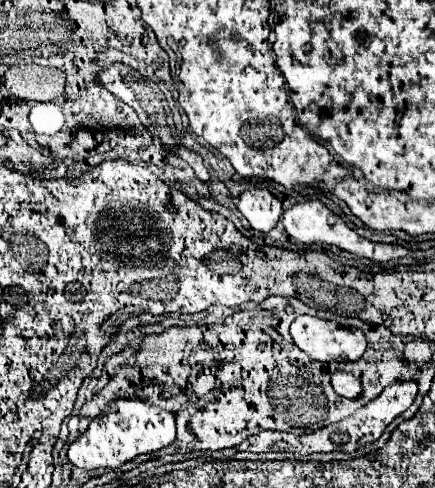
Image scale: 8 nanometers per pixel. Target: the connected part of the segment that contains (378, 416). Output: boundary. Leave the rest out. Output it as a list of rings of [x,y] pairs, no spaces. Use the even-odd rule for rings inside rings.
[[[404,380],[404,382],[396,382],[388,388],[384,388],[384,392],[374,398],[372,402],[368,402],[366,406],[362,406],[360,410],[356,410],[352,416],[348,416],[346,420],[340,420],[336,424],[330,424],[322,430],[316,430],[312,434],[306,436],[296,436],[296,434],[284,434],[284,432],[272,432],[272,430],[264,430],[258,434],[248,436],[242,444],[238,444],[234,450],[248,450],[248,452],[270,452],[270,450],[280,450],[280,452],[300,452],[300,454],[314,454],[314,452],[356,452],[366,444],[376,442],[382,432],[386,430],[386,426],[400,416],[402,412],[406,412],[414,398],[418,394],[418,386],[414,380]]]

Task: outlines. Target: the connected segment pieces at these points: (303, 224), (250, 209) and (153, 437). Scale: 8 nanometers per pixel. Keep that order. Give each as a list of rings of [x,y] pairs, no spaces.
[[[310,200],[310,202],[302,202],[302,204],[296,204],[292,206],[290,210],[284,212],[282,216],[282,222],[286,226],[286,232],[298,240],[298,242],[304,242],[304,244],[316,244],[316,242],[326,242],[326,244],[332,244],[332,246],[338,246],[340,250],[346,250],[346,252],[352,252],[356,256],[364,256],[368,260],[374,260],[375,263],[382,262],[388,263],[392,260],[400,259],[407,256],[418,256],[418,252],[412,252],[412,250],[406,250],[406,248],[400,248],[400,246],[394,246],[394,244],[376,243],[362,236],[358,236],[354,230],[350,230],[344,220],[340,216],[336,216],[332,210],[328,210],[320,200]]]
[[[246,190],[238,198],[238,210],[258,232],[270,232],[280,220],[282,202],[270,190]]]
[[[114,400],[110,402],[100,416],[96,416],[86,434],[78,436],[68,448],[68,460],[82,468],[82,470],[96,470],[96,468],[118,468],[140,454],[158,452],[170,446],[176,438],[176,420],[174,414],[150,406],[142,400]]]

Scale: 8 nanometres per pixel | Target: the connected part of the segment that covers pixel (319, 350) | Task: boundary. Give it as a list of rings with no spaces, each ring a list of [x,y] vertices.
[[[298,316],[290,334],[294,344],[320,362],[358,360],[366,350],[366,336],[358,328],[342,328],[316,316]]]

